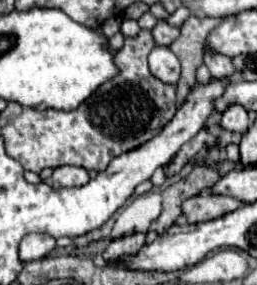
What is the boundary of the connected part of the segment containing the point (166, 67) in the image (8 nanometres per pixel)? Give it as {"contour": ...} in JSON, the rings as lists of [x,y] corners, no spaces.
{"contour":[[[155,47],[149,55],[149,69],[151,69],[151,75],[157,77],[159,81],[167,85],[175,85],[179,79],[181,65],[169,47]]]}

